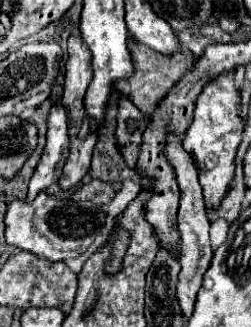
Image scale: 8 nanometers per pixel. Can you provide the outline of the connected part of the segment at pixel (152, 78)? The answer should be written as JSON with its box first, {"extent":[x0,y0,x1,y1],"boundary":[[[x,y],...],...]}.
{"extent":[114,38,194,114],"boundary":[[[128,38],[128,50],[132,56],[132,64],[134,64],[134,74],[130,78],[124,80],[116,80],[114,88],[118,92],[122,92],[124,96],[128,96],[132,100],[132,104],[136,104],[136,108],[144,114],[152,114],[152,110],[156,108],[156,104],[166,96],[166,92],[170,92],[172,84],[176,84],[176,80],[180,80],[180,76],[184,76],[184,72],[188,72],[194,64],[192,52],[188,48],[180,48],[170,56],[164,56],[160,52],[154,52],[152,48],[146,48],[144,44],[136,42],[134,38]]]}

